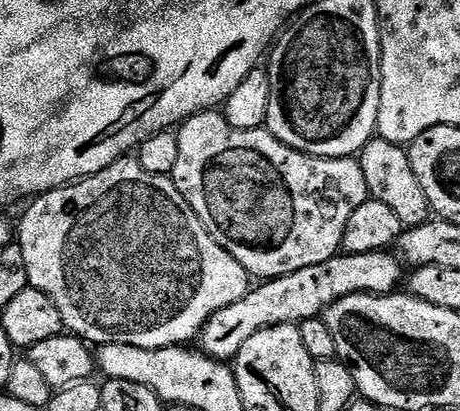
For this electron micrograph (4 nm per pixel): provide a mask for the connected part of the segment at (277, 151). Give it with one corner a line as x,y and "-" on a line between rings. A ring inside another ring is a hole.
212,109
191,116
178,128
179,144
177,145
177,165
171,170
170,178
175,180
175,188
185,197
185,201
197,213
197,217
209,229
213,241
221,245
243,268
248,276
260,275
260,280
275,279
278,275
288,275
297,269
305,269
309,265
320,264
321,261
329,260
334,255
340,254
343,243
343,234
348,234
352,226
355,211
362,203
368,202
369,192
365,185
365,173
361,173
361,165
354,158
350,159
318,159
316,155
306,155
304,151
294,151
289,145
277,141
270,131
260,129
233,129
229,121
224,119
218,110

